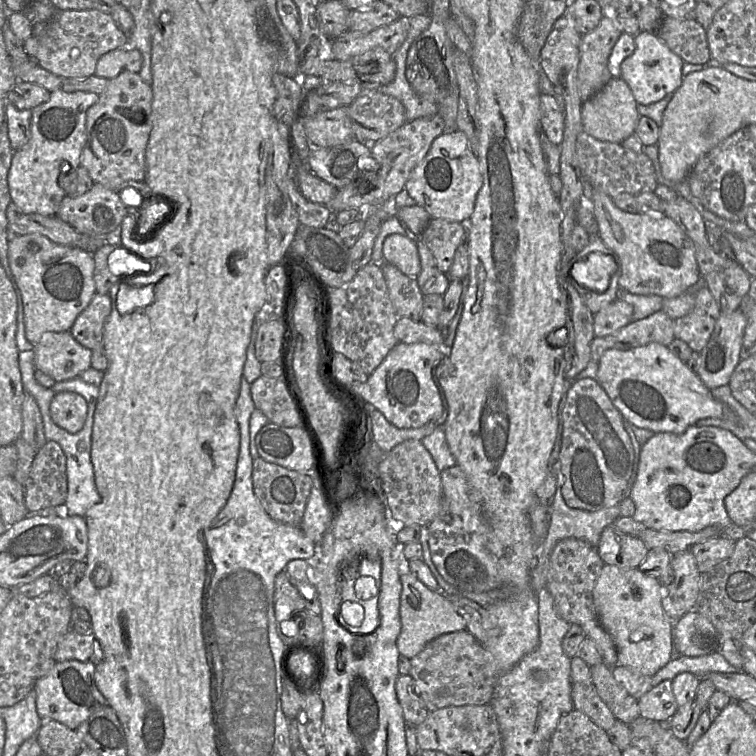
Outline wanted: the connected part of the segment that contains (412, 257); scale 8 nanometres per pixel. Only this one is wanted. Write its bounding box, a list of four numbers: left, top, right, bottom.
[383,234,421,278]

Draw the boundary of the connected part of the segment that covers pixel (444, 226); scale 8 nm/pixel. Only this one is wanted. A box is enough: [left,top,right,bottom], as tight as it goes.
[421,219,466,274]

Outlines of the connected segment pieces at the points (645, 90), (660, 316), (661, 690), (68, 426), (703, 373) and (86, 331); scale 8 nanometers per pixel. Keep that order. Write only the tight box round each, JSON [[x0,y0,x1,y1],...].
[[621,31,683,105],[591,310,675,362],[637,680,679,721],[50,392,87,434],[696,309,746,390],[70,293,110,351]]

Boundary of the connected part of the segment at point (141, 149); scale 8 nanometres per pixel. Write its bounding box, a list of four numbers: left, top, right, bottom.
[80,69,153,210]

